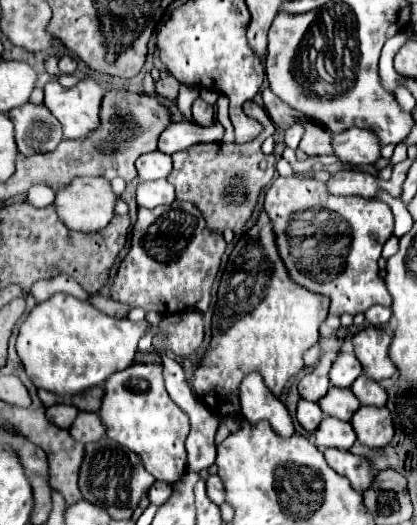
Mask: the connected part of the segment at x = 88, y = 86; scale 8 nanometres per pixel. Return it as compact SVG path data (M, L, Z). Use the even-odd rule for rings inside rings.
M86 76L70 90L64 90L58 82L48 82L44 92L44 104L60 120L64 138L84 138L98 128L104 90L94 78Z

